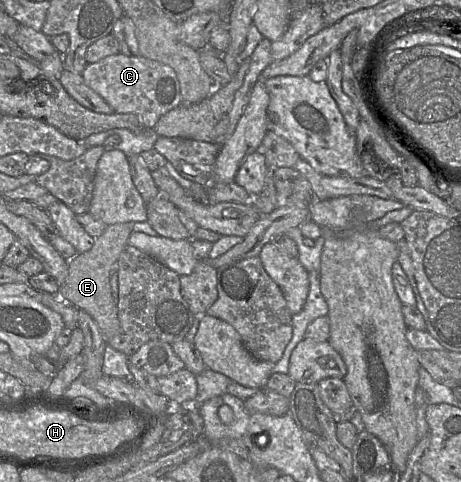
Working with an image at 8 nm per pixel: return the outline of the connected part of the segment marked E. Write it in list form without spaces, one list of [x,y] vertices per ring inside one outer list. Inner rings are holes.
[[[116,223],[108,225],[98,238],[93,247],[86,252],[78,253],[68,261],[68,275],[59,286],[59,295],[78,309],[88,312],[97,324],[105,341],[122,332],[111,293],[110,271],[128,244],[128,239],[133,232],[133,223]]]

